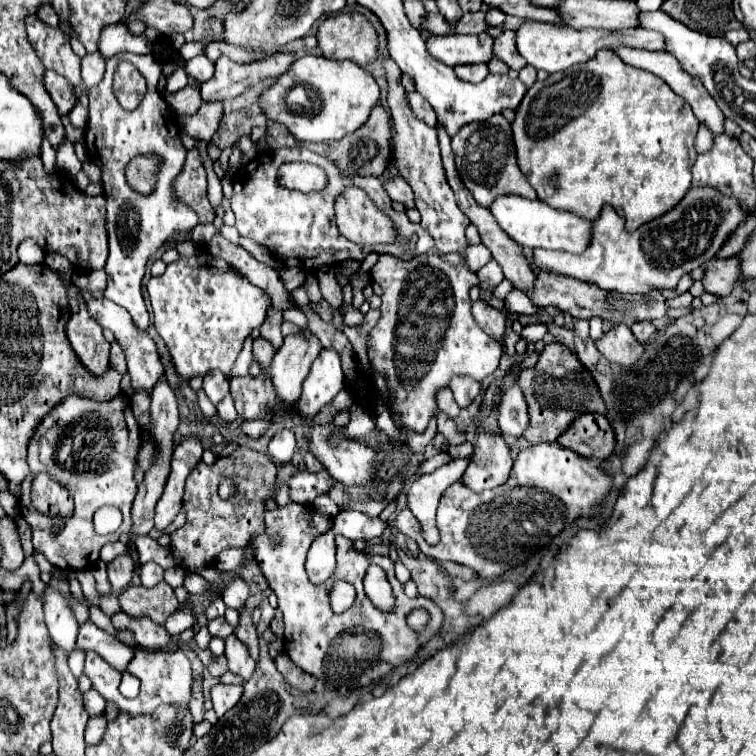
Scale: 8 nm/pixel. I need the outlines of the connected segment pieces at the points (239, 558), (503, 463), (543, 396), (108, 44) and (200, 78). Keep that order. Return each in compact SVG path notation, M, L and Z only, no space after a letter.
M231 548L231 550L227 550L223 556L219 556L219 564L215 564L219 570L229 570L229 572L233 572L233 570L237 570L239 566L243 566L243 562L245 562L245 550L241 550L241 548Z
M479 428L477 436L473 462L461 476L461 484L473 492L483 492L507 482L513 460L509 456L509 446L499 432L485 432Z
M553 342L547 344L539 356L539 362L533 368L527 368L517 374L517 384L525 394L525 402L529 406L529 426L523 434L531 444L557 442L557 438L573 424L581 414L607 414L605 400L595 384L591 372L579 362L575 352L571 352L565 344Z
M123 22L109 24L107 28L101 30L99 38L99 52L105 60L119 52L135 52L135 54L149 54L151 52L151 42L141 34L141 36L131 36L127 26Z
M202 54L187 60L185 70L187 70L187 74L189 74L189 76L193 76L193 78L201 84L210 80L211 76L214 75L215 65L214 62L211 62Z

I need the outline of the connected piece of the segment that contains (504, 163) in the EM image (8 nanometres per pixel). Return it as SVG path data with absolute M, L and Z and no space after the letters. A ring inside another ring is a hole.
M473 122L463 126L455 138L451 140L451 148L455 154L455 164L459 170L459 176L467 190L473 194L477 204L489 208L491 200L495 196L503 194L519 194L525 198L535 200L535 190L523 176L523 172L517 166L515 160L515 148L513 148L513 136L509 124L487 124L487 122Z

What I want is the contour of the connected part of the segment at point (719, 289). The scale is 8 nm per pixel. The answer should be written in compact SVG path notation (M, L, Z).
M739 256L731 258L715 258L705 266L705 278L703 286L707 292L715 296L727 296L733 292L733 288L741 280L741 262Z

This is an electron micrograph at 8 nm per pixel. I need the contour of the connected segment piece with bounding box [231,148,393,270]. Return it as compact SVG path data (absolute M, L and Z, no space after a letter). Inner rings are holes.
M281 148L271 150L269 154L261 154L253 158L253 162L245 164L233 178L233 196L231 196L231 210L235 214L235 226L243 238L249 238L263 248L267 248L271 254L277 254L281 262L293 262L293 266L301 266L305 270L317 270L323 264L339 264L341 260L353 258L363 260L369 252L373 252L373 246L363 246L347 240L337 224L335 224L335 212L333 204L337 196L341 196L349 186L359 186L365 190L373 204L391 218L391 198L383 188L383 178L343 178L341 172L331 164L331 160L307 150L307 148ZM285 162L309 162L317 164L327 174L327 186L321 192L297 192L289 190L279 184L279 168Z

